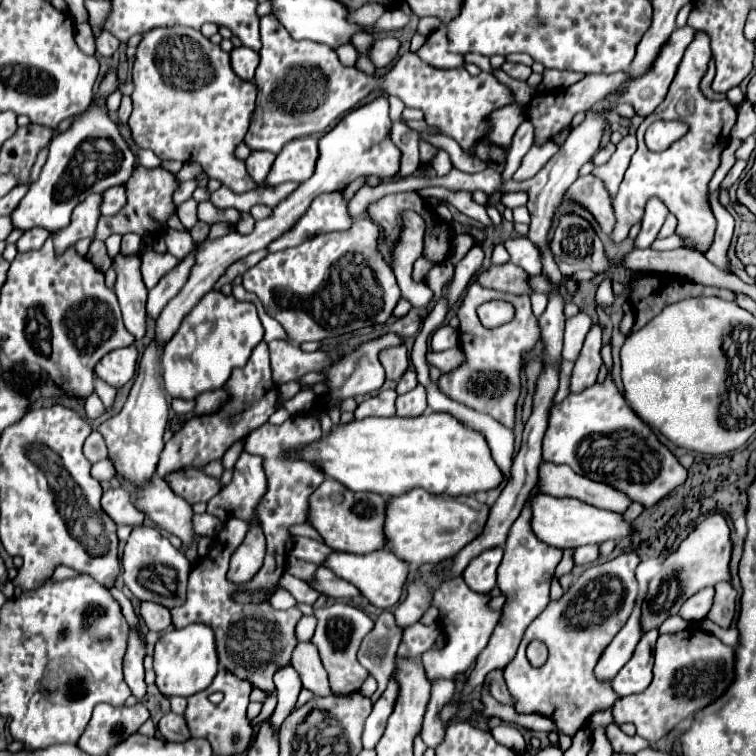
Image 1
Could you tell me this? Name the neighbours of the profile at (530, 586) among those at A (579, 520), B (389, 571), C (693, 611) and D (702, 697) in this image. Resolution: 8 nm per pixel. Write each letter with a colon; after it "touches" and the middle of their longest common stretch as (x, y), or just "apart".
A: touches (538, 537)
B: apart
C: apart
D: apart

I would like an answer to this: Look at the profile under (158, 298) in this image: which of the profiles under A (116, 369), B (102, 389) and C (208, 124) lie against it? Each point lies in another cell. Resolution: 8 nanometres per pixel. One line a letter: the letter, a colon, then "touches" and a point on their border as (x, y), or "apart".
A: apart
B: apart
C: apart

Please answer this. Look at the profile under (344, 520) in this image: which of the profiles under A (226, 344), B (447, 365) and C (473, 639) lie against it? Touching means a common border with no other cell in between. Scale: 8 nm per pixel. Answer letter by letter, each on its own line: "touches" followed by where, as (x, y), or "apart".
A: apart
B: apart
C: apart

